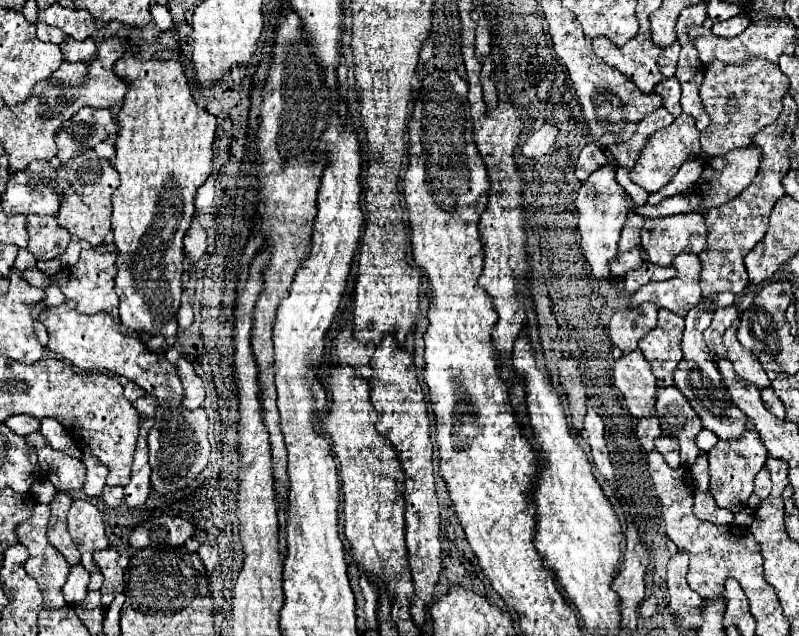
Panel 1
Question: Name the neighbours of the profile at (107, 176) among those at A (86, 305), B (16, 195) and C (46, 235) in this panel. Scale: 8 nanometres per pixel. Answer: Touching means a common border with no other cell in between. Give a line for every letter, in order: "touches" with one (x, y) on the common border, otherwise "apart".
A: touches (97, 245)
B: touches (55, 190)
C: touches (62, 226)

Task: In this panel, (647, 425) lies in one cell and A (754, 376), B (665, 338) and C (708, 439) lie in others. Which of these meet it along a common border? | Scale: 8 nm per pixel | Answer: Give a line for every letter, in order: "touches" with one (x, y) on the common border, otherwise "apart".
A: apart
B: apart
C: apart

